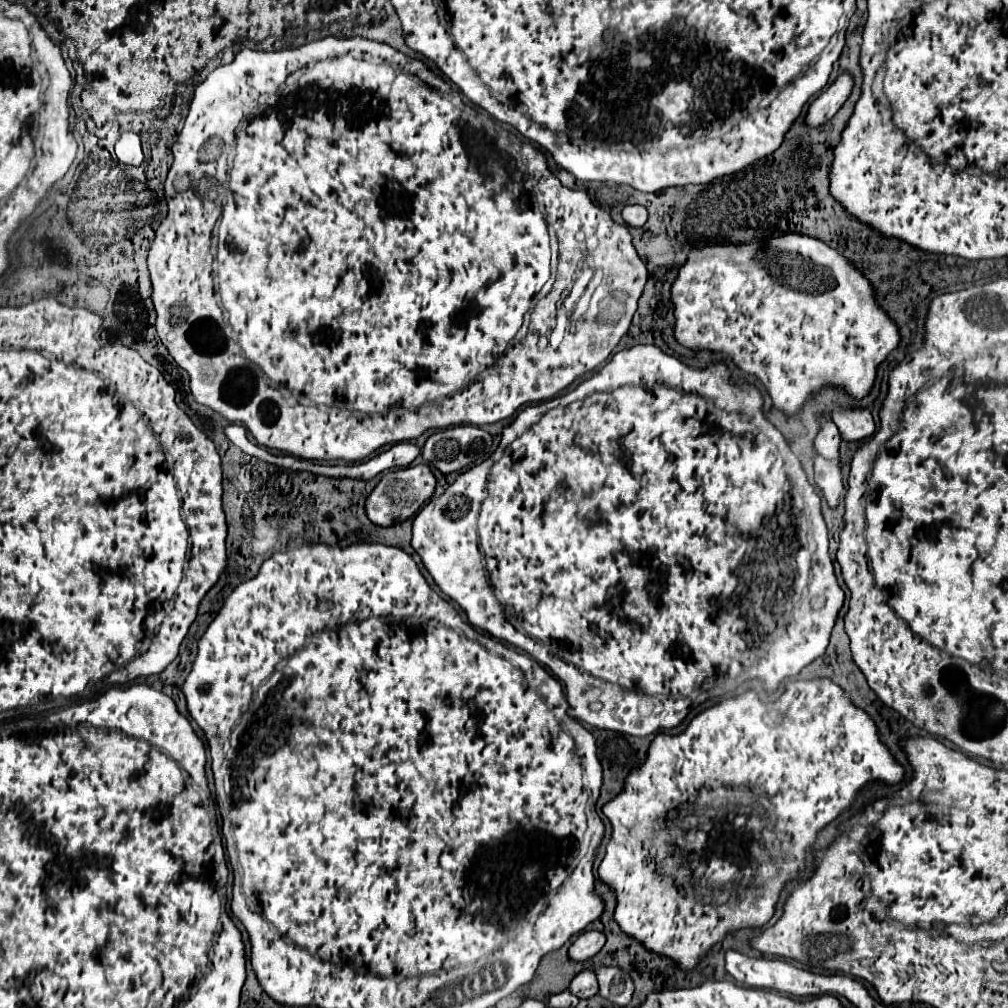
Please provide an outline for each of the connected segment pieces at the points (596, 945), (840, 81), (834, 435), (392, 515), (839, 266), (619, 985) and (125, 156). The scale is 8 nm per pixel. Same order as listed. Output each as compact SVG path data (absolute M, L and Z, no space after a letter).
M586 931L586 933L578 935L578 939L568 949L570 959L572 961L586 961L586 959L594 957L602 949L604 941L606 941L606 937L600 931Z
M848 73L838 75L838 79L816 99L810 103L806 113L806 127L816 129L818 125L824 125L834 117L834 113L842 107L842 103L848 99L852 91L852 77Z
M822 419L822 427L816 435L816 451L826 457L826 459L832 459L832 461L838 461L840 459L840 433L838 433L838 427L830 421L830 419Z
M426 463L390 471L380 479L380 483L374 487L374 491L370 493L370 497L366 501L368 519L380 527L394 525L396 521L404 521L404 519L412 517L424 503L428 503L432 499L434 491L436 491L436 477L432 475L432 471Z
M784 233L782 237L760 243L760 249L752 249L752 243L730 245L728 241L694 247L690 251L686 263L680 265L680 269L678 269L678 275L670 289L670 301L674 305L674 317L676 317L674 337L680 345L684 345L688 349L706 349L712 353L728 353L730 361L738 369L760 379L760 383L766 387L766 391L772 399L772 407L786 413L788 417L798 417L804 411L804 405L812 399L812 395L820 395L824 389L842 391L842 393L850 395L852 399L862 401L874 387L876 371L878 371L880 363L886 361L886 357L902 341L902 337L898 333L898 325L894 325L894 321L890 321L890 317L886 317L886 313L882 313L882 307L874 301L874 289L870 289L870 281L866 281L866 277L862 277L862 273L858 273L858 267L852 265L852 261L848 257L844 257L842 253L834 251L832 247L826 247L824 241L820 241L816 237L806 237L800 233Z
M600 967L596 971L598 985L600 985L600 995L608 999L610 1003L616 1003L620 1007L626 1007L632 999L634 985L630 975L626 975L622 969L616 967Z
M122 133L116 143L116 157L124 165L138 167L142 163L142 147L136 133Z

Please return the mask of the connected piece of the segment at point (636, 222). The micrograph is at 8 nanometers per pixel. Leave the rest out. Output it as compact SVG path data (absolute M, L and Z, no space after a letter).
M628 205L628 207L624 207L622 217L624 217L626 225L642 227L646 223L646 209L642 205Z

